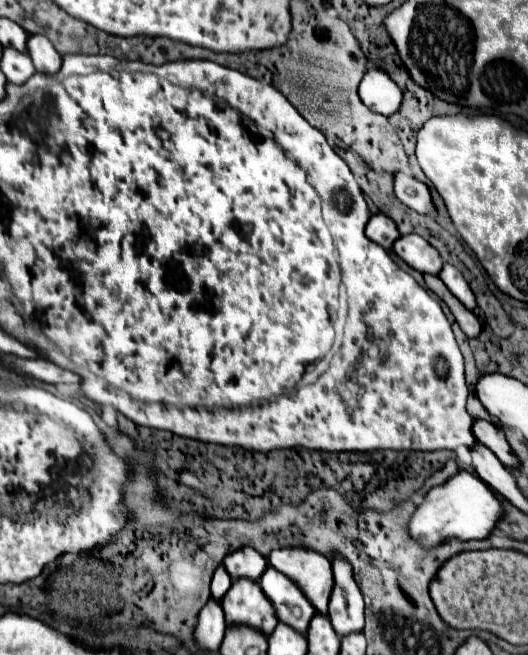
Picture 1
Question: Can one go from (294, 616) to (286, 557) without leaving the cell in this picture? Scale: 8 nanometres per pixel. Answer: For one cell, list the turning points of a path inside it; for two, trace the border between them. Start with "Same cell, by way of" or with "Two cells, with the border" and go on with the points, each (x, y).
Two cells, with the border (268, 565), (273, 566), (279, 572), (294, 580), (295, 584), (299, 585), (299, 588), (305, 593), (305, 596), (308, 596), (312, 604)

